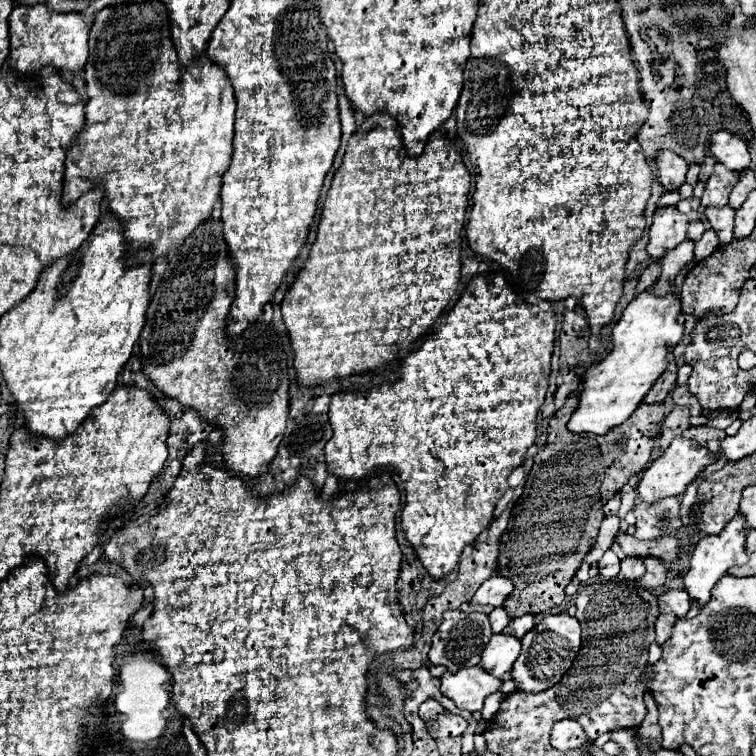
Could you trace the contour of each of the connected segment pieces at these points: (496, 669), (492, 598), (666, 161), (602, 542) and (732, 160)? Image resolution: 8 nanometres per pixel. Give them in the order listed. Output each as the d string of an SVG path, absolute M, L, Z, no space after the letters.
M493 634L489 644L485 646L485 652L481 652L481 666L487 668L493 676L503 676L505 672L511 672L515 658L519 656L521 640L505 634Z
M491 576L489 580L485 580L479 590L473 594L473 598L469 600L471 604L489 604L489 606L503 606L505 598L513 592L513 584L511 580L503 578L503 576Z
M669 150L659 152L657 158L653 160L653 166L657 170L659 182L663 184L663 188L667 192L679 190L679 186L685 182L685 174L689 168L689 164L681 156L677 156L675 152L669 152Z
M607 516L605 520L603 520L603 524L601 524L601 530L599 530L599 538L597 538L597 542L595 542L595 546L591 548L591 552L585 556L585 564L595 564L601 556L603 556L603 552L605 550L609 550L611 548L611 544L615 542L615 536L617 536L617 532L619 532L619 518L617 516Z
M727 130L715 132L711 136L711 152L729 170L741 172L741 170L747 170L749 164L751 164L747 144L739 136L735 136L735 134L727 132Z

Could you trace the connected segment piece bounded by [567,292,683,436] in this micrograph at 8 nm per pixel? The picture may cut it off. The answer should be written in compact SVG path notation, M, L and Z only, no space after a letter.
M641 292L621 314L619 322L611 330L611 350L597 362L593 362L587 370L575 370L581 378L581 392L579 392L579 406L573 412L567 428L573 434L595 434L605 436L615 426L623 424L633 410L641 404L645 394L651 390L655 380L665 372L667 368L667 342L677 344L683 338L683 326L677 324L677 316L681 314L681 300L675 294L667 294L663 298L653 296L651 292Z

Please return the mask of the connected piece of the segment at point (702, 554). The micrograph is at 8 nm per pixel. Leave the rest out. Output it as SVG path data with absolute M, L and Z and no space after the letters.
M737 514L721 534L717 536L703 536L699 540L699 544L695 546L693 550L693 556L691 556L691 564L689 564L689 570L687 574L683 576L683 582L685 582L685 592L689 592L689 598L695 600L699 606L705 606L711 598L711 588L719 582L721 576L727 574L727 570L731 566L741 566L749 560L747 552L745 552L745 534L747 534L747 528L745 528L745 518L741 514Z

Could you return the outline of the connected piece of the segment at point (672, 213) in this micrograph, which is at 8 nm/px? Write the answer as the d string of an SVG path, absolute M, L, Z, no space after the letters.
M675 206L657 208L653 214L653 222L649 226L649 244L647 254L653 260L665 256L665 252L677 248L685 240L687 234L687 220Z

